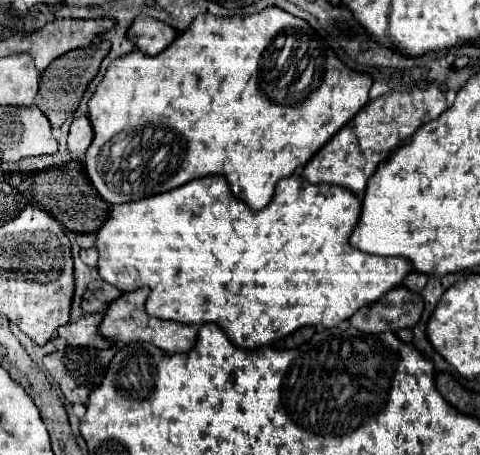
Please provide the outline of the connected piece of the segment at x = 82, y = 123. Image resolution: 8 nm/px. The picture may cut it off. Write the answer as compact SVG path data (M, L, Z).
M76 118L70 124L70 134L67 138L67 151L70 160L82 161L84 159L86 148L92 144L94 132L90 126L88 118Z

